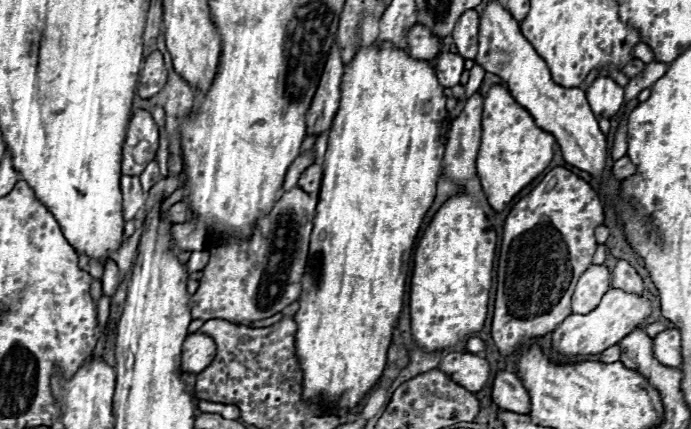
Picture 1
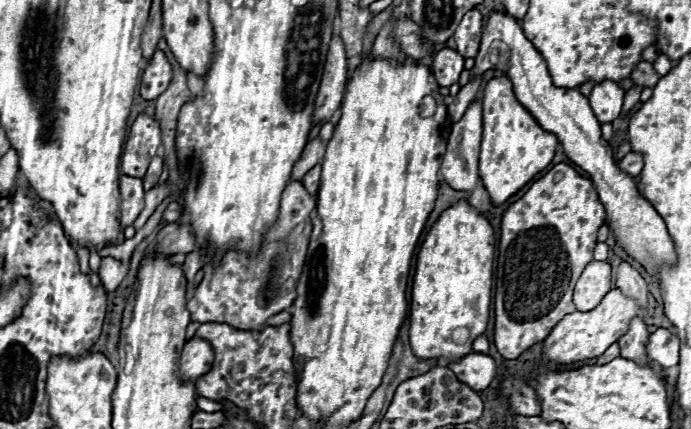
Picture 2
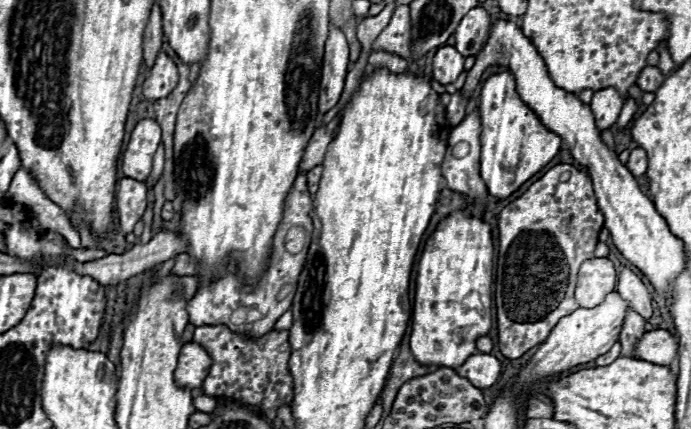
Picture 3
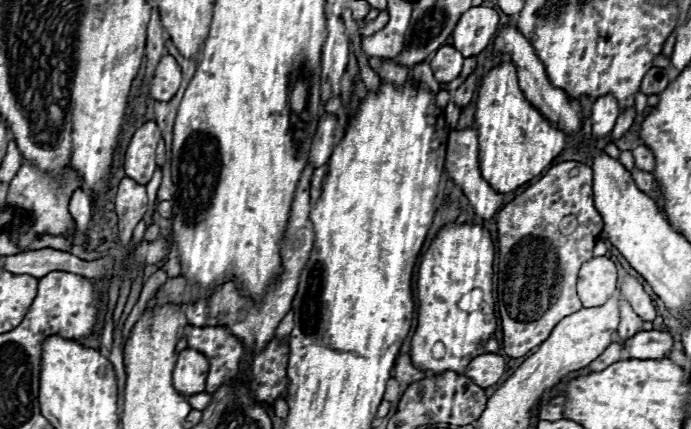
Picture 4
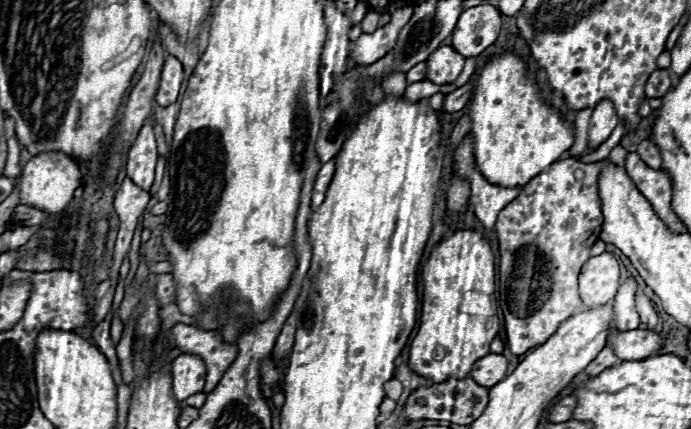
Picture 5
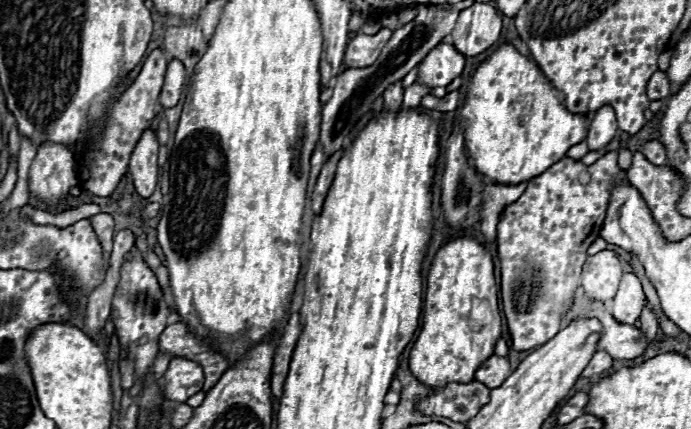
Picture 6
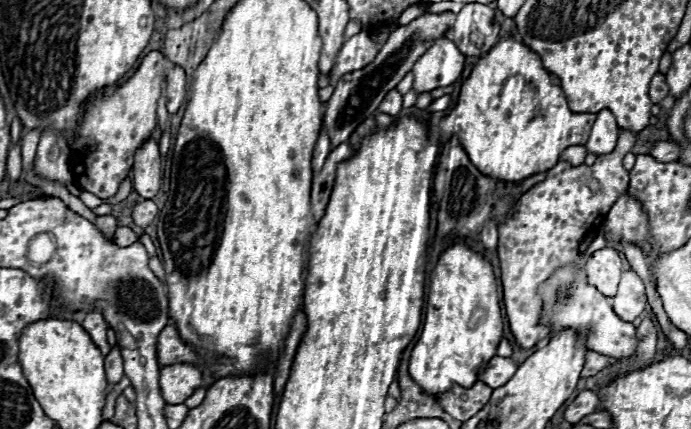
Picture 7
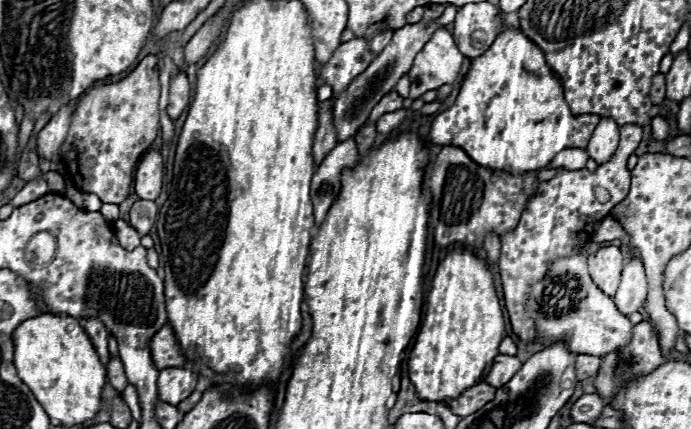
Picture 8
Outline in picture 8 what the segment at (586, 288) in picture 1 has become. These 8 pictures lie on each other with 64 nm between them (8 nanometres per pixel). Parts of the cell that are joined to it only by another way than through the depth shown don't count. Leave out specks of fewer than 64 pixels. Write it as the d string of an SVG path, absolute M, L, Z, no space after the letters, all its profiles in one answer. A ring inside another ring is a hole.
M602 246L598 252L588 256L588 270L592 280L608 296L616 294L622 266L624 262L622 262L622 252L618 246Z

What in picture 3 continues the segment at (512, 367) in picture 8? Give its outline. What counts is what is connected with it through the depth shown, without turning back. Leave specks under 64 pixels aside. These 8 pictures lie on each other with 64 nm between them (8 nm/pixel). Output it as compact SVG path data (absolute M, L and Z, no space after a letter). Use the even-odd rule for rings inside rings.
M474 354L460 368L456 368L456 374L468 378L476 388L490 388L498 380L500 370L502 364L498 358L490 354Z

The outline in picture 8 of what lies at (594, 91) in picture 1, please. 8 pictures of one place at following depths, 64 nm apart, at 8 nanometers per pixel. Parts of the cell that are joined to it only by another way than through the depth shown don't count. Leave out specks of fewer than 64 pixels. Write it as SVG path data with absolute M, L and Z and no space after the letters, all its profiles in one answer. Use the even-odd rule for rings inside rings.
M602 118L590 138L586 152L598 164L604 164L612 158L616 148L618 148L618 124L612 118Z

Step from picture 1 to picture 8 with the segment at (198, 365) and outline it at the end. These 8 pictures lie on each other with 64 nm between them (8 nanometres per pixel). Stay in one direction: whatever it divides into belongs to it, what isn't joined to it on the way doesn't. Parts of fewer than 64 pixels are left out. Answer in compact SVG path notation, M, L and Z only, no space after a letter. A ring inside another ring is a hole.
M164 368L158 376L158 396L162 402L178 406L198 384L198 376L186 368Z

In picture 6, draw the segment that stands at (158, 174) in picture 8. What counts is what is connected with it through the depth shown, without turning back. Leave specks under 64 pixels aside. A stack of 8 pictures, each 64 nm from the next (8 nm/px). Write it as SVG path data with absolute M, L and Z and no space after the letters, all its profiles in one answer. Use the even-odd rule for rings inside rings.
M146 130L138 140L128 172L132 176L134 188L142 198L152 196L158 184L158 140L152 130Z

